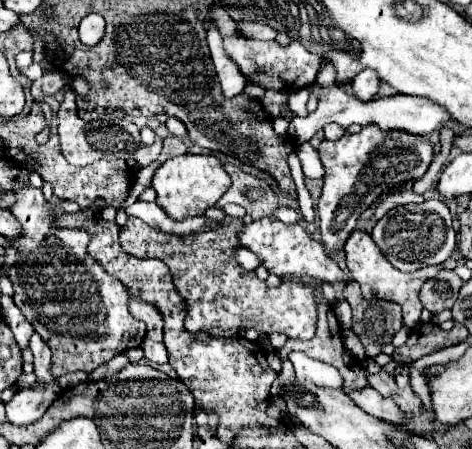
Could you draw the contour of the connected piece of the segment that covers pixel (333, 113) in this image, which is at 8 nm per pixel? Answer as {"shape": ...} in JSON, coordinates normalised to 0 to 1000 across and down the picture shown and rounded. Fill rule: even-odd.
{"shape":[[[697,134],[684,138],[684,151],[676,156],[676,192],[684,196],[684,209],[676,218],[676,241],[655,254],[650,263],[621,263],[617,276],[612,276],[612,303],[629,316],[629,321],[642,321],[642,316],[655,316],[667,294],[684,290],[684,281],[710,272],[727,285],[739,285],[744,276],[761,276],[761,281],[782,281],[782,276],[794,276],[799,285],[816,290],[816,294],[828,294],[828,290],[854,290],[854,294],[867,294],[867,298],[909,298],[951,272],[960,272],[960,263],[930,236],[930,232],[917,232],[913,223],[900,223],[900,218],[883,218],[883,214],[862,214],[862,209],[837,209],[837,214],[816,214],[816,218],[799,218],[799,223],[782,223],[782,227],[769,227],[761,223],[756,214],[748,209],[735,209],[722,192],[710,187],[710,151]]]}

